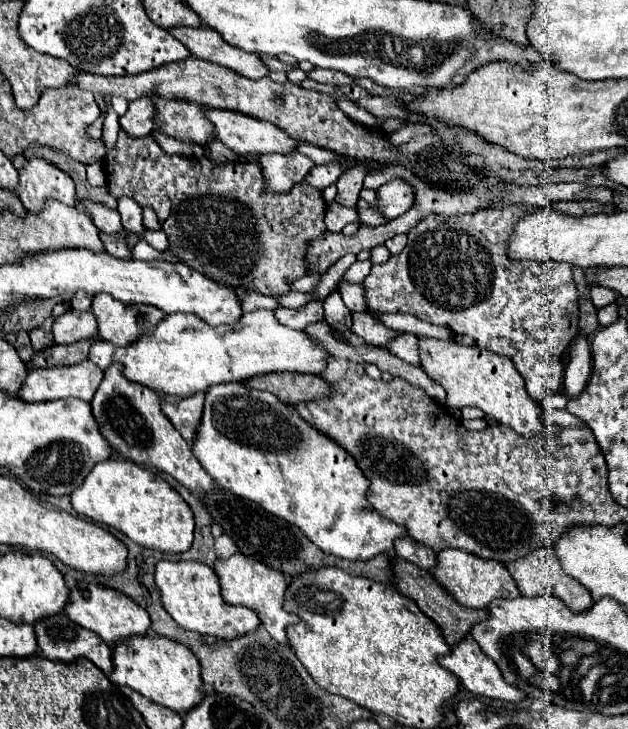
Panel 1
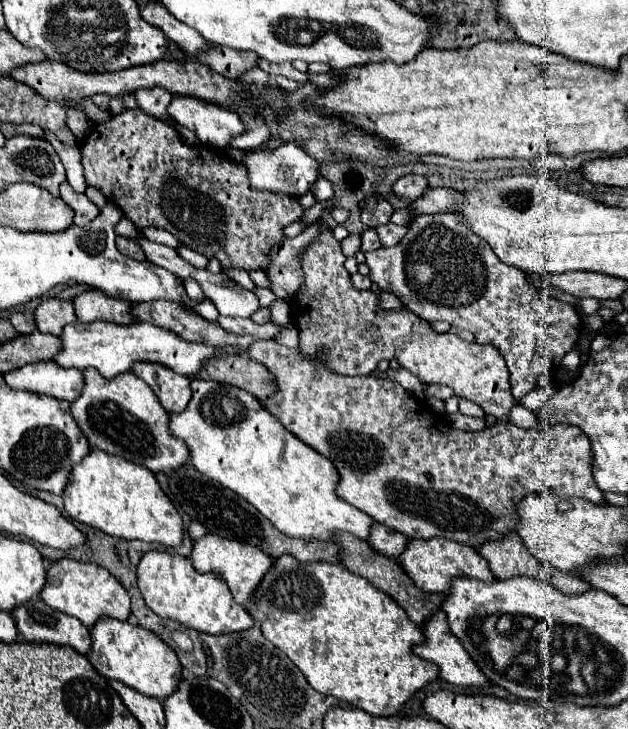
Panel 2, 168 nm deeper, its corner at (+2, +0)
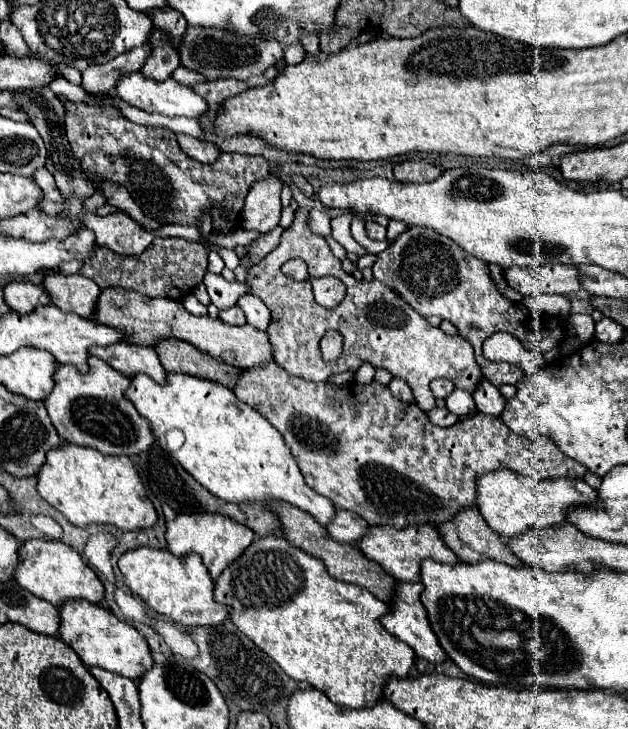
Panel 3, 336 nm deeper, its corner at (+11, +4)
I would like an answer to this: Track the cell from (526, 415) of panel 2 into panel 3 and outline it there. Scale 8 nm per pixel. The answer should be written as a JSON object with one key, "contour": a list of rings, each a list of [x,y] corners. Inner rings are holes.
{"contour":[[[480,380],[480,388],[476,388],[476,392],[472,392],[476,408],[482,414],[488,416],[500,416],[504,410],[504,402],[506,398],[500,394],[500,390],[496,386],[492,386],[492,382],[488,380]]]}

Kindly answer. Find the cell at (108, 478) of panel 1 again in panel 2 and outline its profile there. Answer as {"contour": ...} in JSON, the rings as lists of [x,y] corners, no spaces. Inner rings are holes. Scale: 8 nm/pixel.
{"contour":[[[91,450],[81,464],[75,464],[63,490],[63,500],[65,510],[73,520],[89,524],[109,536],[157,542],[167,548],[175,548],[181,544],[185,534],[177,508],[173,508],[173,502],[159,488],[149,468],[101,450]]]}

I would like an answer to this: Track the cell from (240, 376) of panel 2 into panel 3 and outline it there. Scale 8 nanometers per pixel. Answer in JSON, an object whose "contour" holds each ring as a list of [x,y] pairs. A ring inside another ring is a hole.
{"contour":[[[160,340],[160,344],[154,346],[160,364],[166,372],[182,372],[198,378],[206,378],[212,382],[220,382],[222,386],[232,388],[240,376],[242,370],[216,360],[192,344],[184,340]]]}

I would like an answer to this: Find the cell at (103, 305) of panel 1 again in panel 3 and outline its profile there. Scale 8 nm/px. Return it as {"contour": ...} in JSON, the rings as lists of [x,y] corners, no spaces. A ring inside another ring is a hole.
{"contour":[[[46,272],[42,286],[58,308],[62,308],[64,312],[74,312],[84,318],[88,318],[94,312],[100,294],[96,282],[80,274],[66,276],[62,272]]]}

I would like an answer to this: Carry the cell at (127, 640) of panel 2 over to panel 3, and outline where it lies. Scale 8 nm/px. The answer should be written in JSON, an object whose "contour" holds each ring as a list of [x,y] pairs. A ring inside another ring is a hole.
{"contour":[[[78,598],[78,600],[66,600],[58,608],[58,612],[60,612],[60,638],[66,644],[70,644],[74,652],[78,652],[80,660],[86,666],[100,666],[104,670],[128,676],[132,680],[138,680],[140,674],[152,668],[154,662],[144,636],[140,636],[140,632],[128,622],[118,620],[108,608]]]}

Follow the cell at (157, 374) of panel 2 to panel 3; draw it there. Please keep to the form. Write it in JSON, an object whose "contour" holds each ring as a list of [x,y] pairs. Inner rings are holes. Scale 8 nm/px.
{"contour":[[[120,342],[104,348],[92,348],[90,354],[102,358],[106,364],[110,364],[114,370],[118,370],[124,376],[134,376],[138,372],[144,372],[156,382],[164,382],[166,372],[152,346],[136,346]]]}

